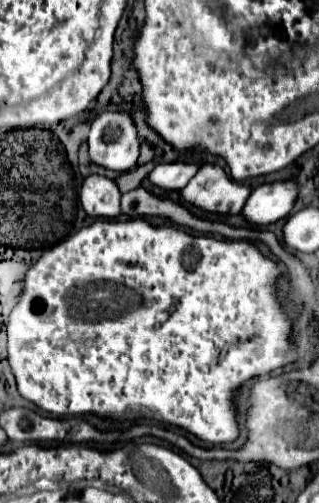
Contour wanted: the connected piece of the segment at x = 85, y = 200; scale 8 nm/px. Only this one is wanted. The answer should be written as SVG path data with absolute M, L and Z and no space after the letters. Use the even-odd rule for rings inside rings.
M91 175L83 181L79 201L87 215L101 217L101 219L113 219L121 213L119 209L121 193L115 185L115 181L99 175Z

